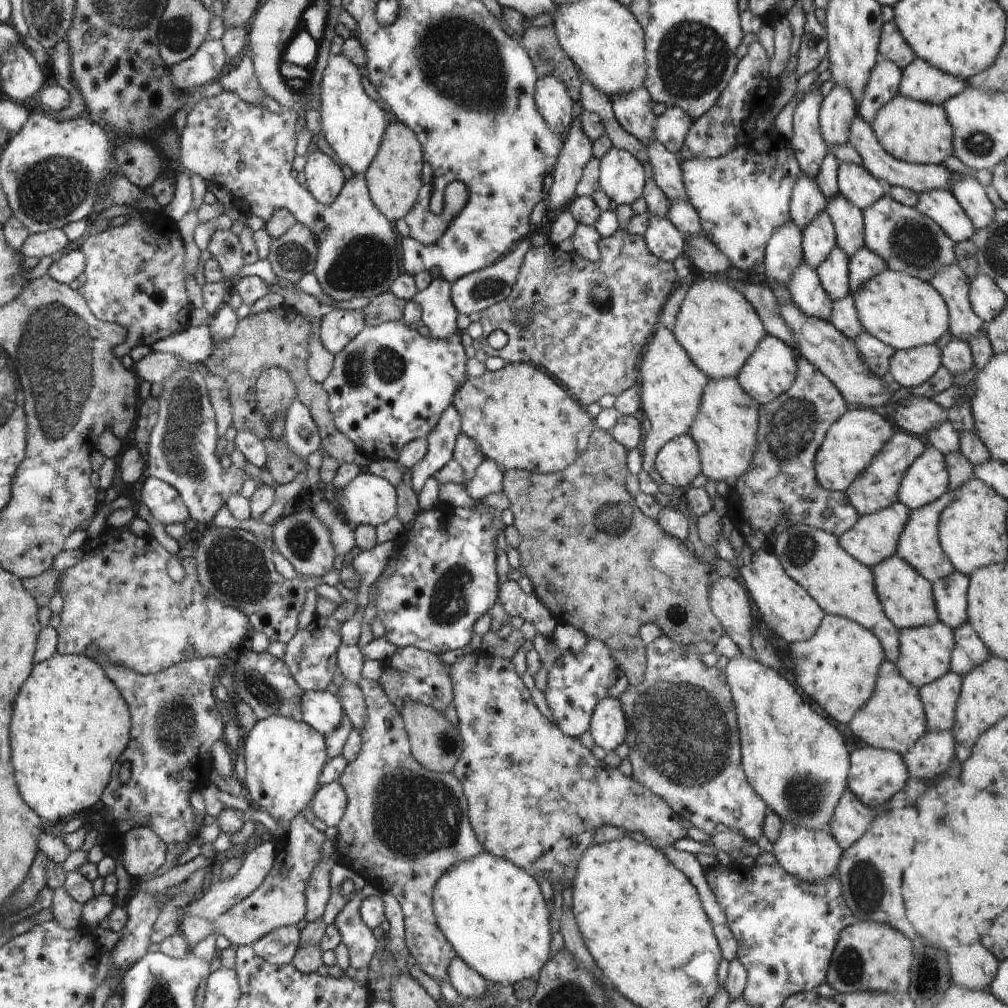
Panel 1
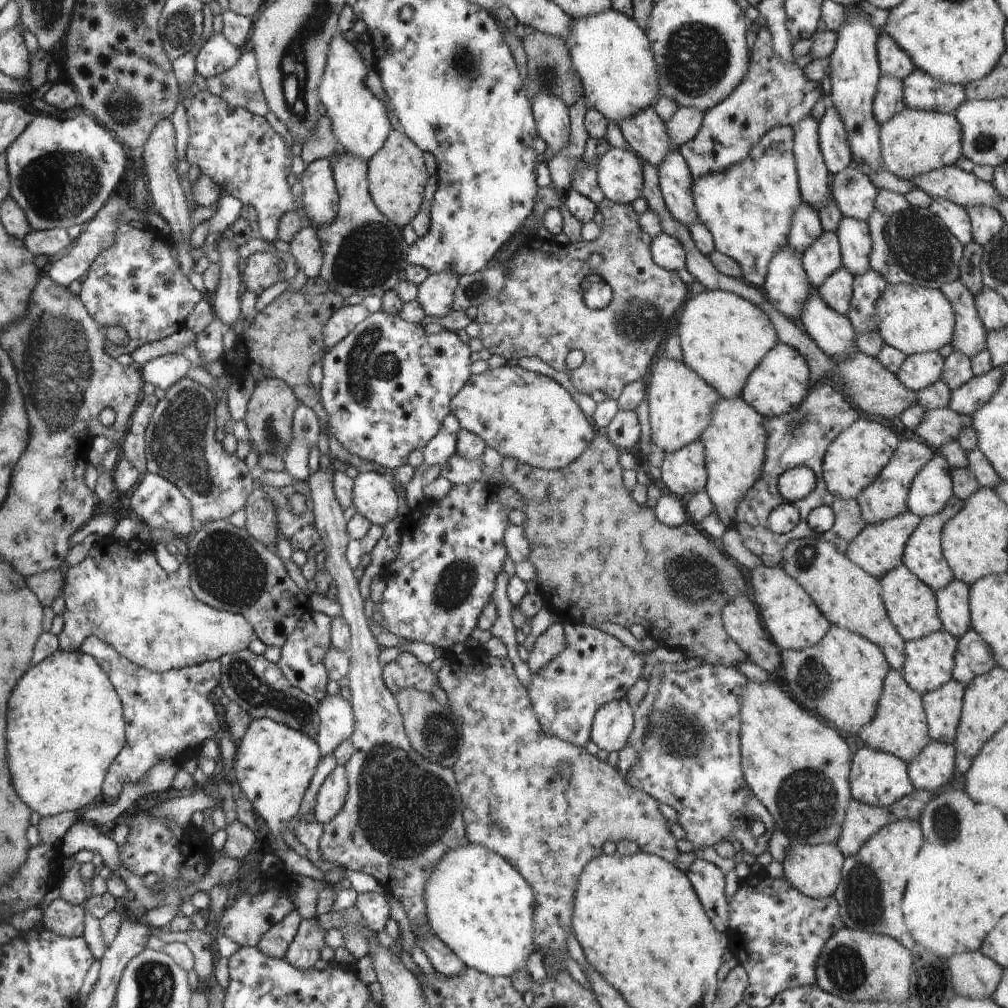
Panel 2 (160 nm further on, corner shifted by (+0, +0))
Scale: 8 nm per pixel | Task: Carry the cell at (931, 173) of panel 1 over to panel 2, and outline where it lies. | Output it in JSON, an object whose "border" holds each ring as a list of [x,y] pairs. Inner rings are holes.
{"border":[[[955,165],[918,174],[910,178],[910,182],[931,198],[944,198],[962,207],[986,204],[995,208],[1003,200],[991,183],[983,182]]]}

